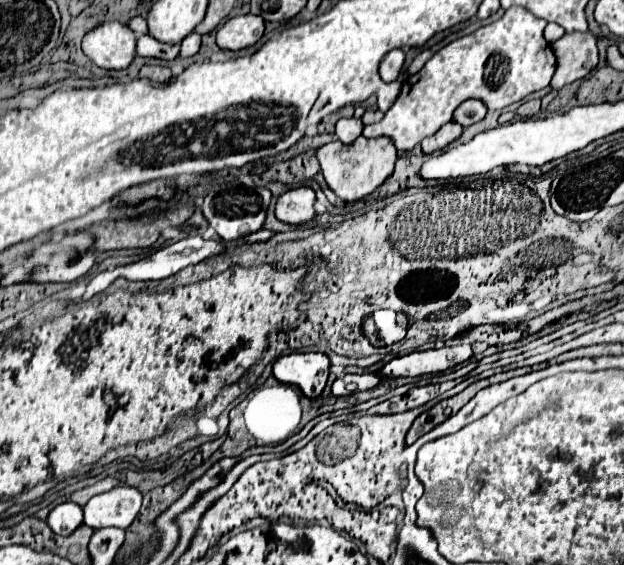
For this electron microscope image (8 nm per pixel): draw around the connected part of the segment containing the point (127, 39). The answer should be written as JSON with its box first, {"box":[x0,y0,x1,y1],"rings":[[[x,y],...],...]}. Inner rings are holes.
{"box":[82,21,136,71],"rings":[[[112,21],[86,33],[82,49],[94,65],[108,71],[122,71],[136,57],[136,35],[130,27],[116,25],[116,21]]]}

